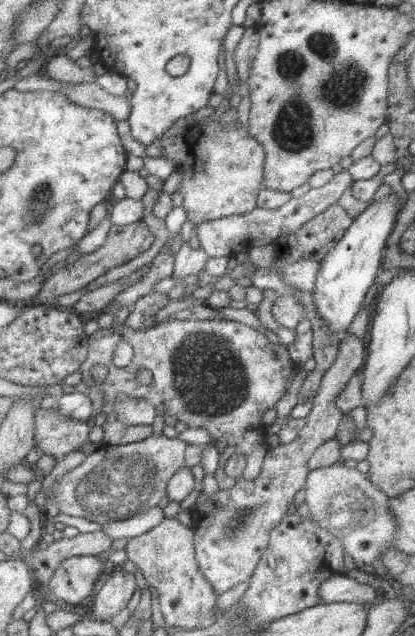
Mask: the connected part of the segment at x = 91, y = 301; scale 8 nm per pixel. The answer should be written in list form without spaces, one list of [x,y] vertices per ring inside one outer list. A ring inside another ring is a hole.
[[[133,272],[121,280],[117,280],[111,284],[99,287],[93,291],[88,291],[83,295],[74,305],[72,305],[72,310],[84,316],[95,316],[98,312],[101,312],[103,308],[107,307],[108,304],[121,292],[121,285],[126,283],[141,282],[145,274],[140,272]]]

